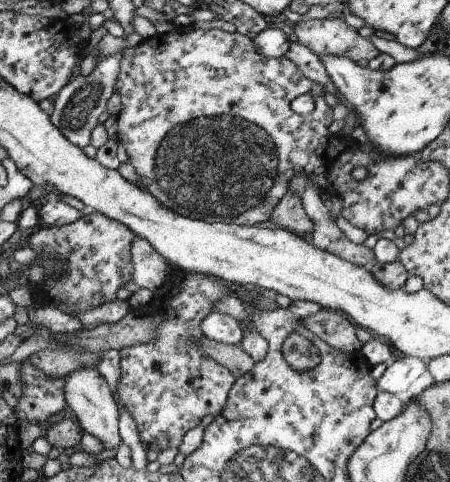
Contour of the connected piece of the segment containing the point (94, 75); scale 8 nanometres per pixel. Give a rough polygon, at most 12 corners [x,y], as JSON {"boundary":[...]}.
{"boundary":[[121,53],[59,89],[49,120],[71,144],[89,134],[115,91]]}

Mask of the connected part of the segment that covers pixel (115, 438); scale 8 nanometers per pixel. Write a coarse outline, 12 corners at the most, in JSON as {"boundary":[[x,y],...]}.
{"boundary":[[96,370],[65,375],[63,396],[82,432],[118,448],[117,407]]}

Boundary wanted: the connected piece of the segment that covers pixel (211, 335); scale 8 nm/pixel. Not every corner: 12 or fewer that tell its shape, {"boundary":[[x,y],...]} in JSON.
{"boundary":[[212,311],[199,322],[203,337],[237,345],[238,322]]}

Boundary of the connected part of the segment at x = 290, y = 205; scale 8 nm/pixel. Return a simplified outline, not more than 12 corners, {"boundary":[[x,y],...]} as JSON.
{"boundary":[[285,192],[273,208],[271,222],[291,234],[313,230],[301,197]]}

